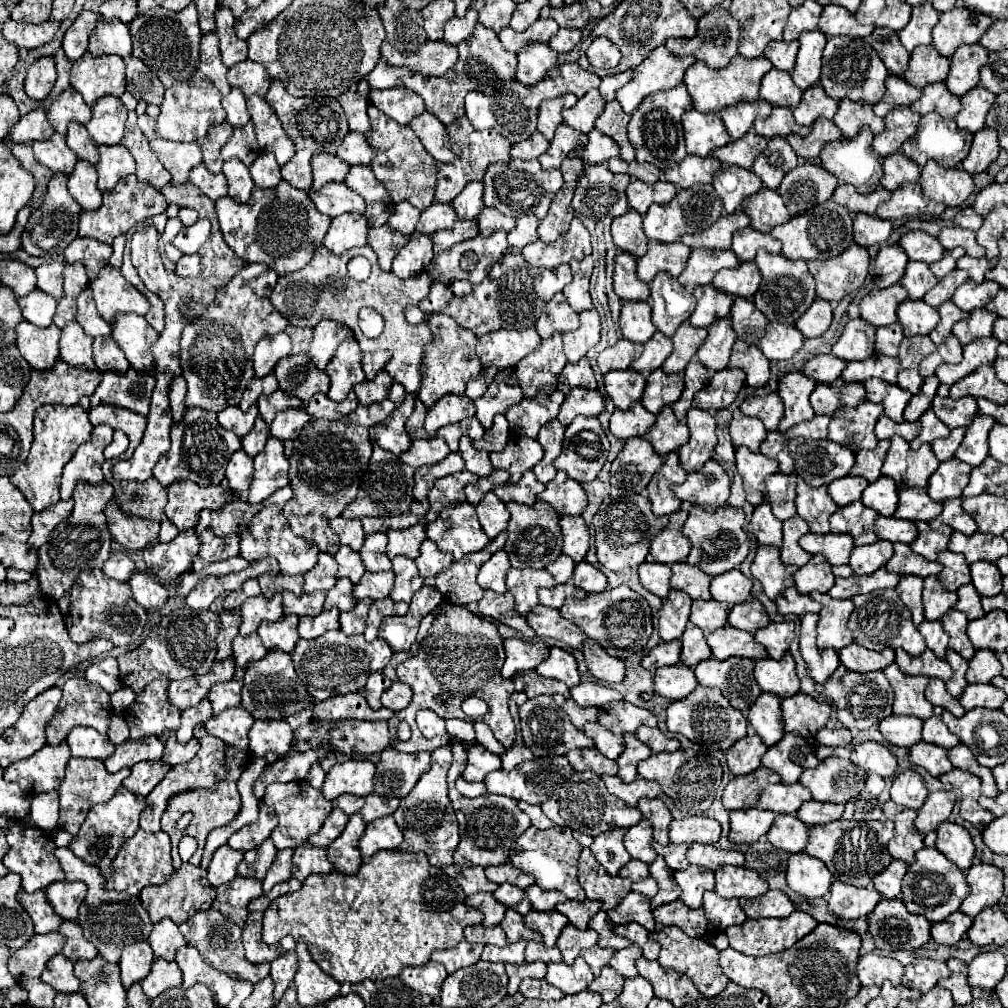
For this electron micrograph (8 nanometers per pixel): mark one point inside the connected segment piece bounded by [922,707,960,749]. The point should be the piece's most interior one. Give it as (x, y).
(934, 731)

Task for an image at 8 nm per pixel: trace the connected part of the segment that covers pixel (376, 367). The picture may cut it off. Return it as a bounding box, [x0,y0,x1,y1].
[362,351,392,379]

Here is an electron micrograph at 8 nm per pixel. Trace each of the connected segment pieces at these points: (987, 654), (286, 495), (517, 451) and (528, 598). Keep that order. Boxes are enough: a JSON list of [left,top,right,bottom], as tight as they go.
[[966,649,1002,683],[262,485,292,507],[490,435,544,483],[506,569,554,615]]

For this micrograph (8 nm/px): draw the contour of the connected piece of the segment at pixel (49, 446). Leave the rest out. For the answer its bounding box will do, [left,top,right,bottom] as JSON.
[10,405,90,511]

